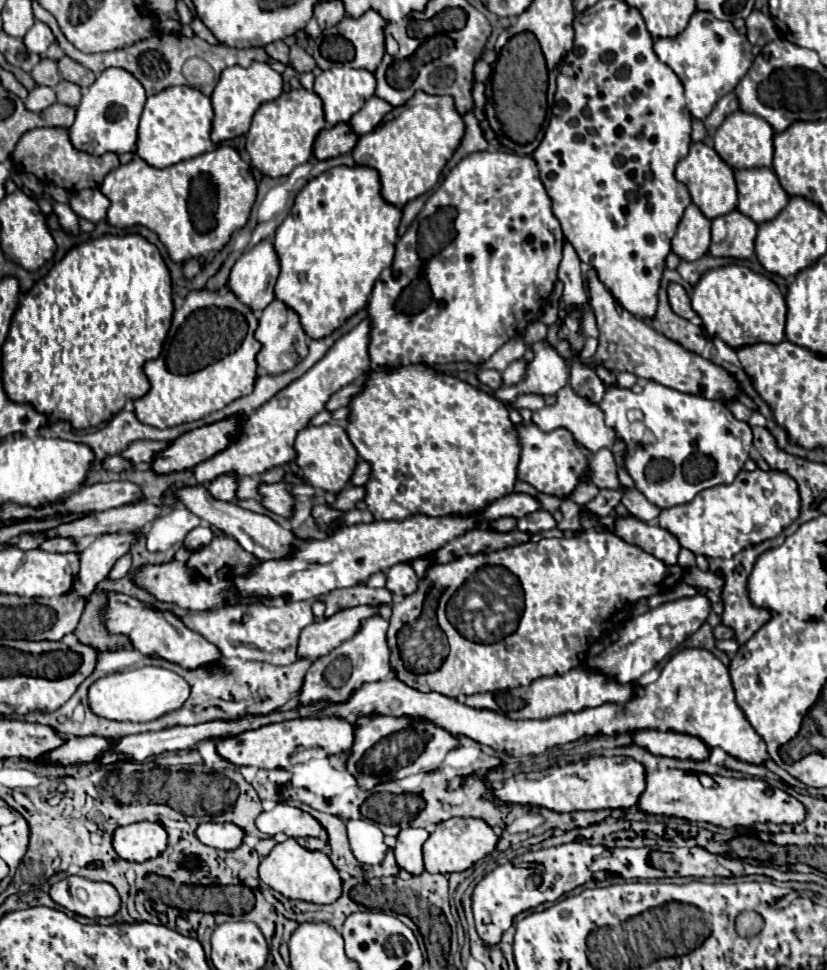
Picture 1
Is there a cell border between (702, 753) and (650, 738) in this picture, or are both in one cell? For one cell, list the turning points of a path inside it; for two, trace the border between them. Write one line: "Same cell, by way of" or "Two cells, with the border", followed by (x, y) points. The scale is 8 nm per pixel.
Same cell, by way of (676, 738)

